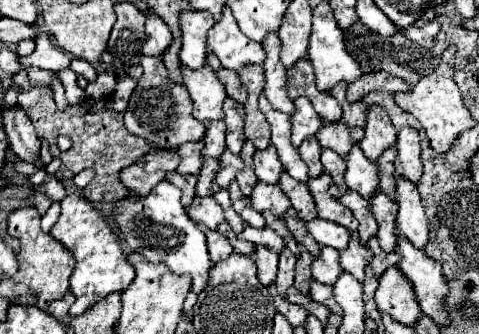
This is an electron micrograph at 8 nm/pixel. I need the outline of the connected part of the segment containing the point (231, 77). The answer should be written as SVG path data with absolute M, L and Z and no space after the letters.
M212 53L208 55L208 65L216 71L218 79L226 85L228 97L232 97L232 99L238 101L240 105L244 105L244 101L248 101L248 91L244 89L244 85L242 85L242 81L240 81L238 73L236 73L236 71L228 71L228 69L224 69L224 67L220 65L220 61L216 59L216 55L212 55Z

